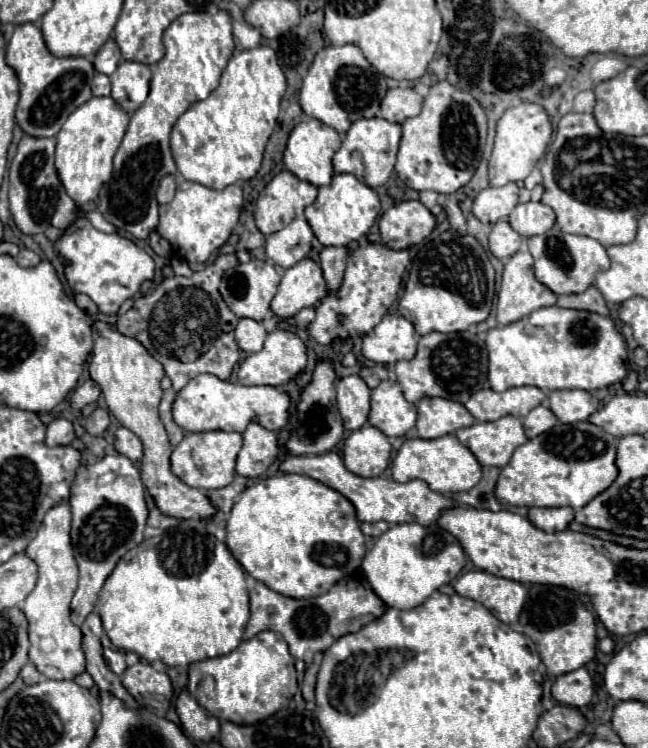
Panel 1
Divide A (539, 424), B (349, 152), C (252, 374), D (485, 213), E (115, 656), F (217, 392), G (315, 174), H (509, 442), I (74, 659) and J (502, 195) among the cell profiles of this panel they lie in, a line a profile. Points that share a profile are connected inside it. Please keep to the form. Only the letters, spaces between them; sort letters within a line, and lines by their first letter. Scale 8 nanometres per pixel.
A
B
C
D J
E
F
G
H
I

